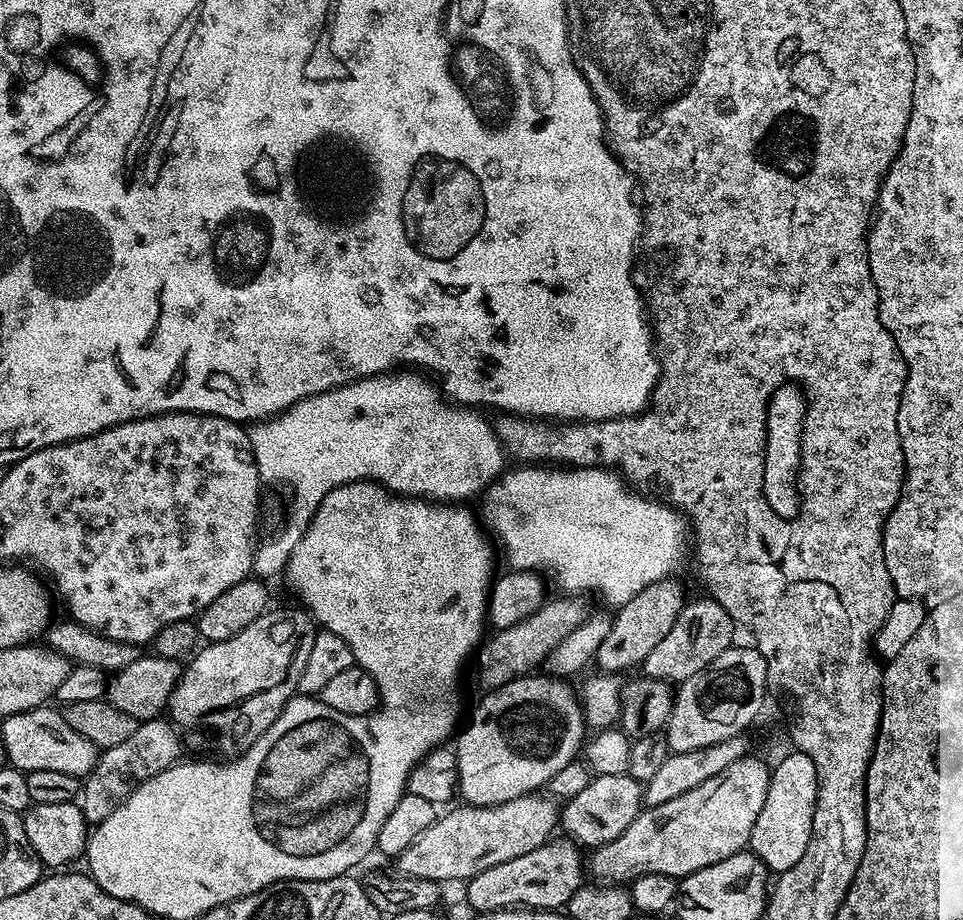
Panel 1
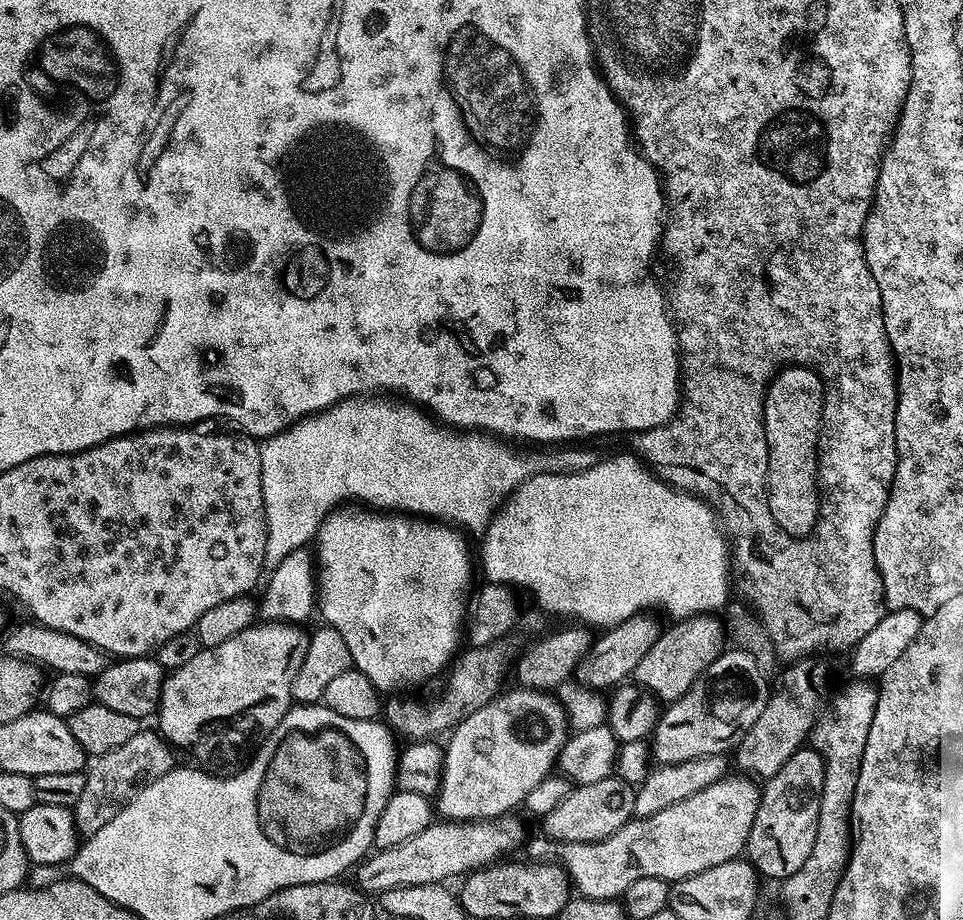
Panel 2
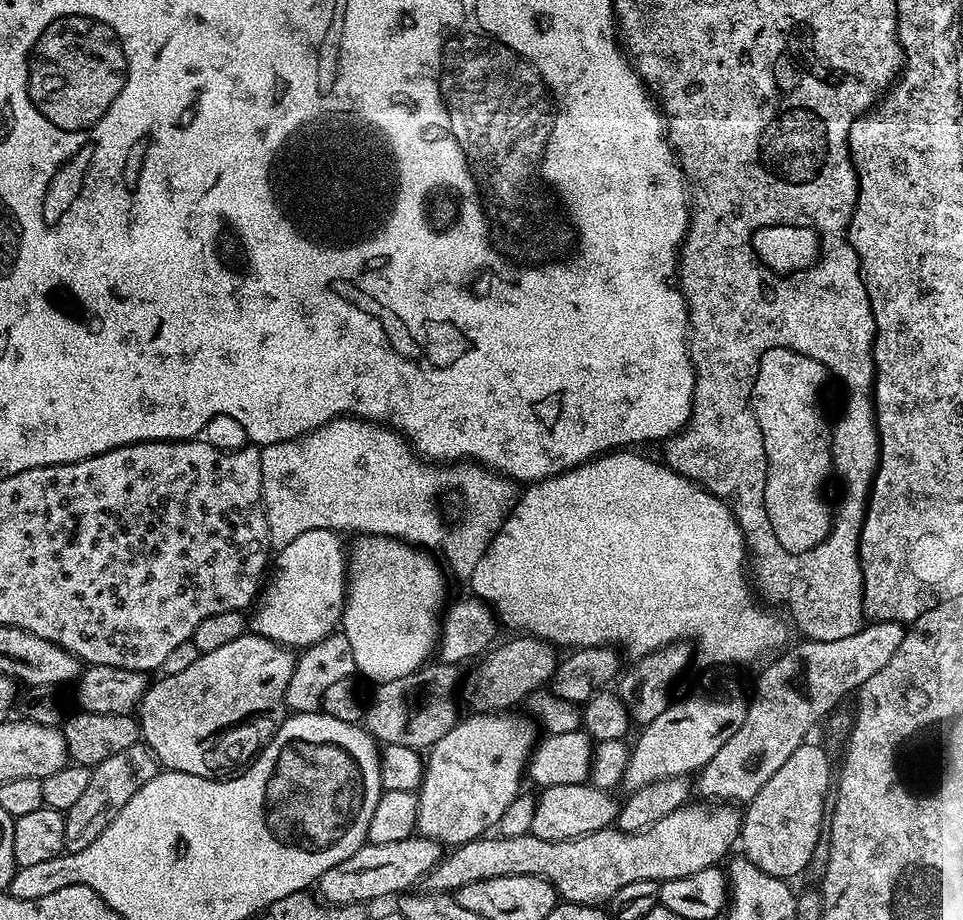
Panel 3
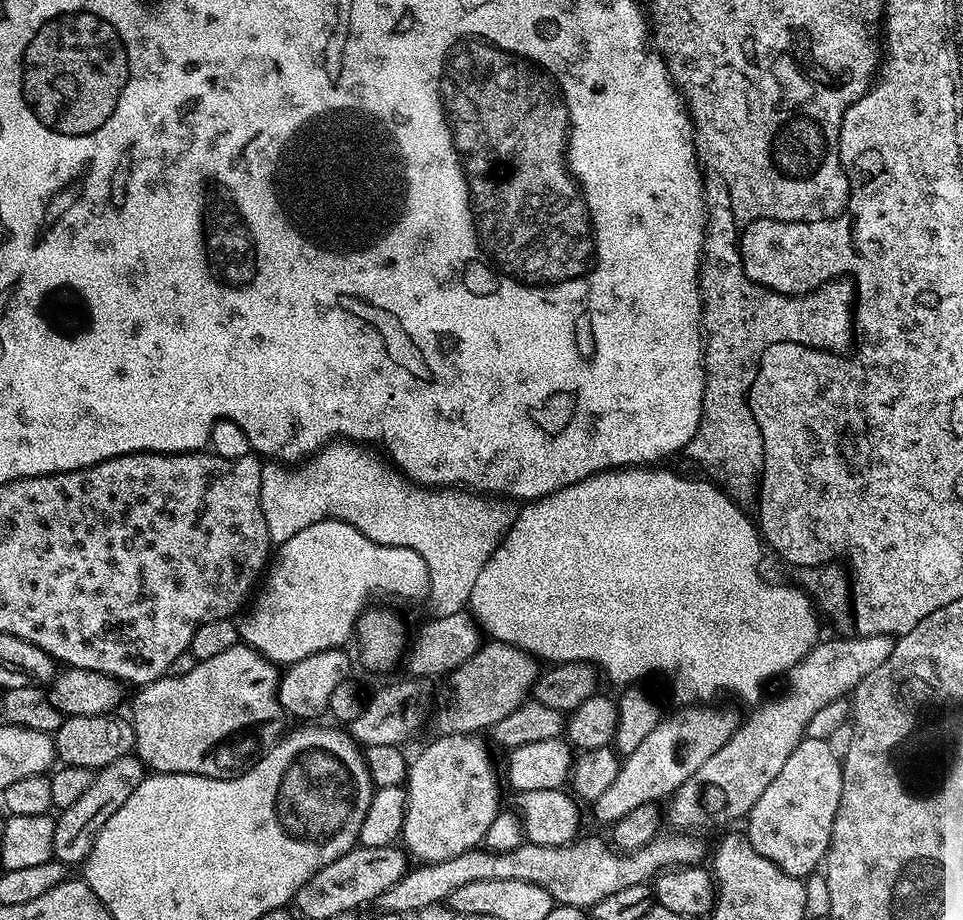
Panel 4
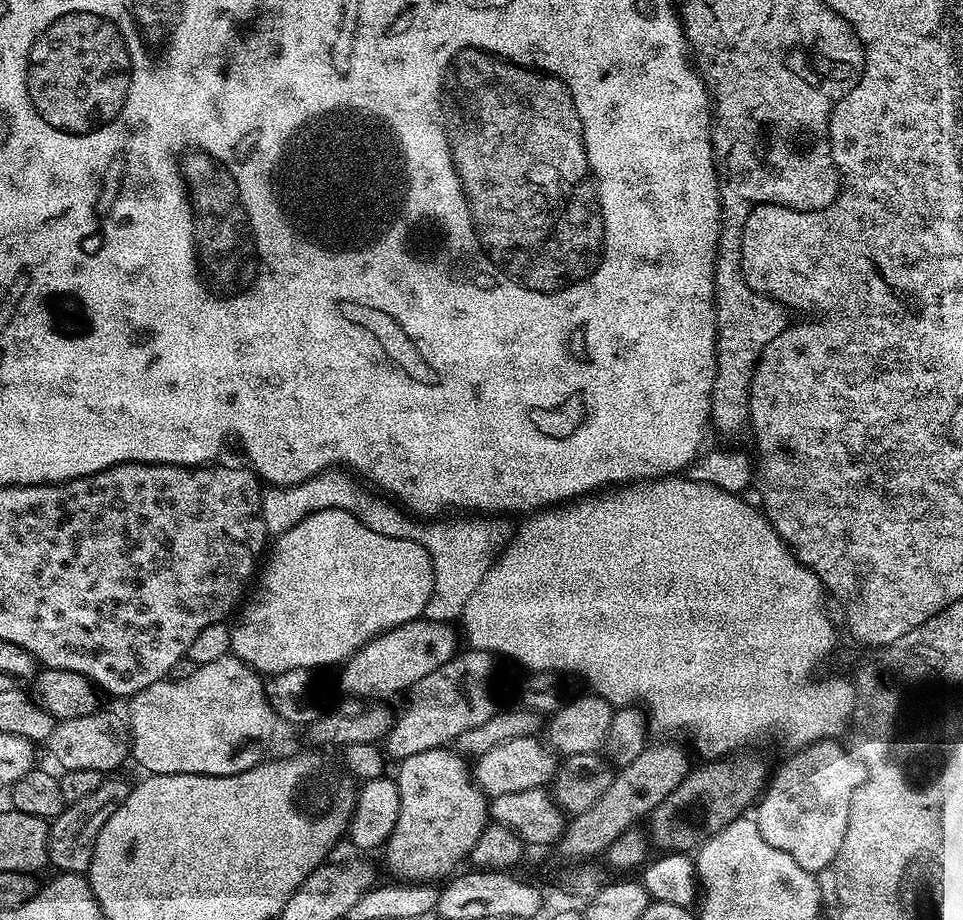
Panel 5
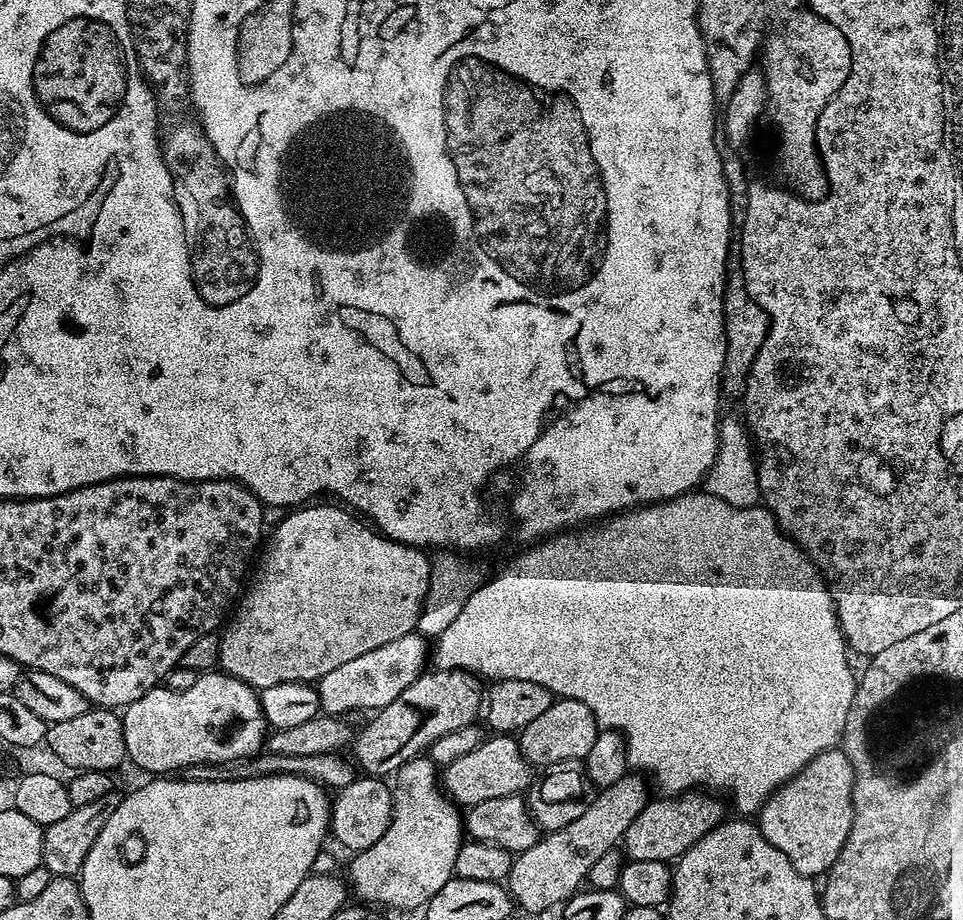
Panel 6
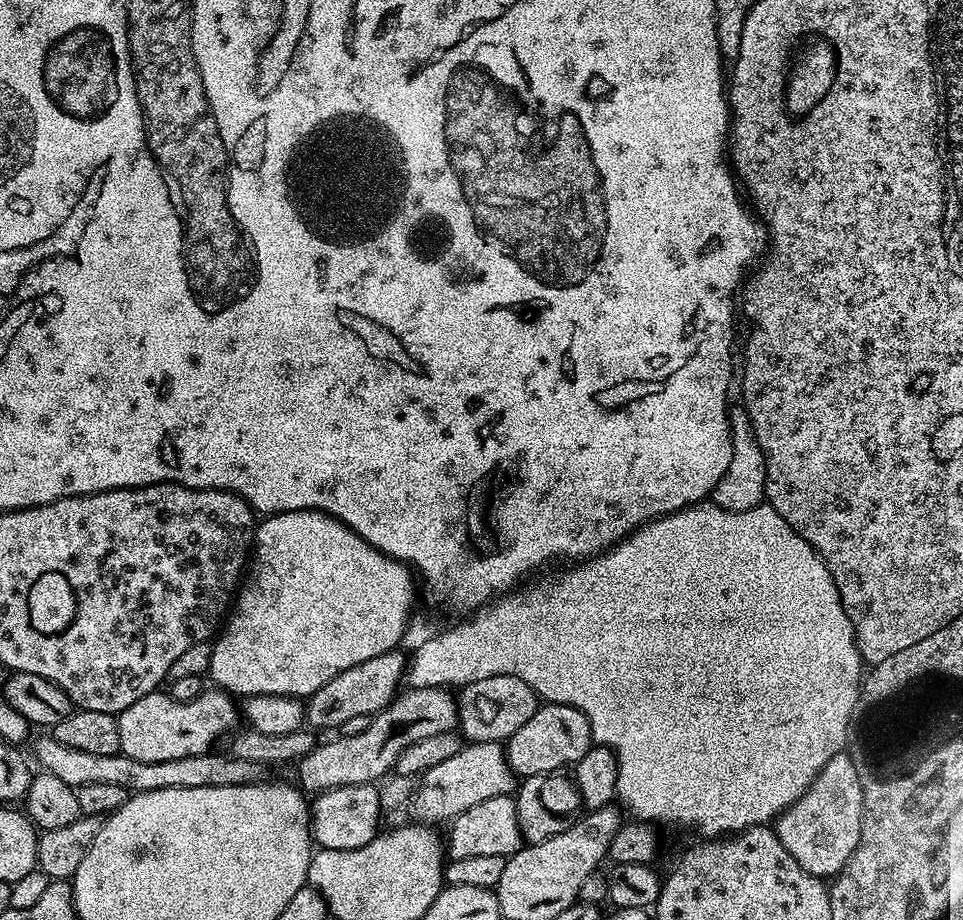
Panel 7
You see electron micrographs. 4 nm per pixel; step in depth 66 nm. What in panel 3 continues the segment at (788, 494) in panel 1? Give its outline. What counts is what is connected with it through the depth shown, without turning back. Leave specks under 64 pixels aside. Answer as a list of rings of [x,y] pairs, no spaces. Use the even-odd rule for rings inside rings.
[[[771,348],[762,354],[758,374],[752,387],[752,409],[764,443],[764,515],[770,522],[778,542],[788,552],[808,552],[828,537],[833,513],[822,492],[832,467],[830,420],[820,412],[820,393],[830,373],[814,358],[803,356],[789,348]]]

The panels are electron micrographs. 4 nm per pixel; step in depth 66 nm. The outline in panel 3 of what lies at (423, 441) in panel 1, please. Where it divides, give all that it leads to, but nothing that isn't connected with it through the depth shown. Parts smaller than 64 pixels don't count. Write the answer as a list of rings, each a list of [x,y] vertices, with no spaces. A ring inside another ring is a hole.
[[[339,416],[297,440],[265,444],[260,448],[260,461],[268,543],[273,549],[290,546],[290,542],[294,542],[298,534],[306,534],[306,530],[330,528],[343,533],[344,528],[349,528],[352,534],[389,536],[431,550],[442,557],[451,575],[453,572],[461,576],[464,582],[471,581],[482,554],[492,545],[492,539],[514,510],[521,493],[517,481],[483,464],[422,462],[412,445],[395,428],[361,420],[359,416]]]

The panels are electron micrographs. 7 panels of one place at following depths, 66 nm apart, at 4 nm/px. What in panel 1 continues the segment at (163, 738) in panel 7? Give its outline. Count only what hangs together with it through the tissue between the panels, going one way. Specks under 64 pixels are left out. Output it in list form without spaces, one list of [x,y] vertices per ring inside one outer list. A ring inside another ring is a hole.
[[[296,608],[263,612],[257,620],[250,622],[250,626],[246,626],[246,630],[242,630],[242,634],[234,634],[234,638],[226,638],[217,644],[205,643],[204,649],[189,664],[183,665],[180,681],[174,686],[172,697],[168,700],[166,712],[172,724],[181,729],[186,728],[185,730],[209,728],[210,731],[240,744],[241,749],[258,742],[258,738],[266,734],[266,730],[270,730],[289,700],[297,695],[298,678],[306,666],[310,646],[314,646],[317,625],[307,611]]]

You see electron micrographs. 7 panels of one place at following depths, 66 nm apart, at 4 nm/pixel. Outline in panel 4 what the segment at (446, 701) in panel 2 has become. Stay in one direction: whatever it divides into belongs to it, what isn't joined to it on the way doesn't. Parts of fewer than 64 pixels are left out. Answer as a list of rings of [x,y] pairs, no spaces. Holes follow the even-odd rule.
[[[407,678],[397,684],[388,684],[380,688],[366,700],[358,718],[350,723],[350,735],[364,748],[370,746],[404,746],[404,743],[424,724],[424,715],[431,713],[432,684],[428,678]]]

